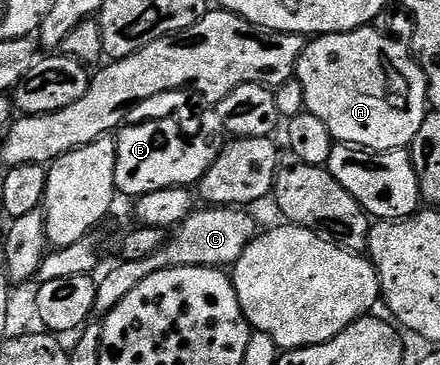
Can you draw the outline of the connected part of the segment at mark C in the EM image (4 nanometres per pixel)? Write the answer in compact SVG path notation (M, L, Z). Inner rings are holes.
M204 207L194 211L174 232L165 240L164 245L150 259L134 259L133 261L121 260L104 278L99 278L96 287L95 312L107 315L114 306L122 303L142 279L150 279L163 269L177 269L191 265L206 265L209 267L231 267L236 260L246 251L246 247L258 235L256 221L251 217L249 210L244 207Z

